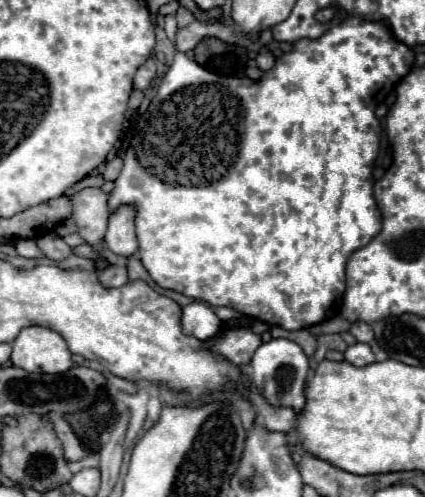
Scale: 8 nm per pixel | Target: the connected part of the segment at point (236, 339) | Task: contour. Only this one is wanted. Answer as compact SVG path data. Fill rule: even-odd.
M239 327L231 328L221 338L217 338L211 350L239 366L245 366L251 362L251 354L255 354L259 344L261 344L259 334L255 334L249 328Z

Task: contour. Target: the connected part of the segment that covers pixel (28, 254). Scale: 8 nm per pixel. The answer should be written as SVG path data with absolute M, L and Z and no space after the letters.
M15 240L15 252L19 256L25 256L25 258L41 258L41 250L37 248L35 240Z

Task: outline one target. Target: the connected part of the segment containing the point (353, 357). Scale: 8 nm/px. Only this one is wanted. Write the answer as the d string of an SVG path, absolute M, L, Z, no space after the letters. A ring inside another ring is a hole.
M357 342L357 344L353 344L353 346L349 346L345 350L345 360L351 362L351 364L355 364L355 366L367 366L367 364L375 362L375 356L373 356L369 344Z

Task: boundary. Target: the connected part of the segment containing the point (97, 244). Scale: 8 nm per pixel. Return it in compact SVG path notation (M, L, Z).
M83 188L69 196L69 202L73 206L73 220L79 228L79 234L97 252L101 252L101 242L107 232L107 200L109 196L101 188Z

